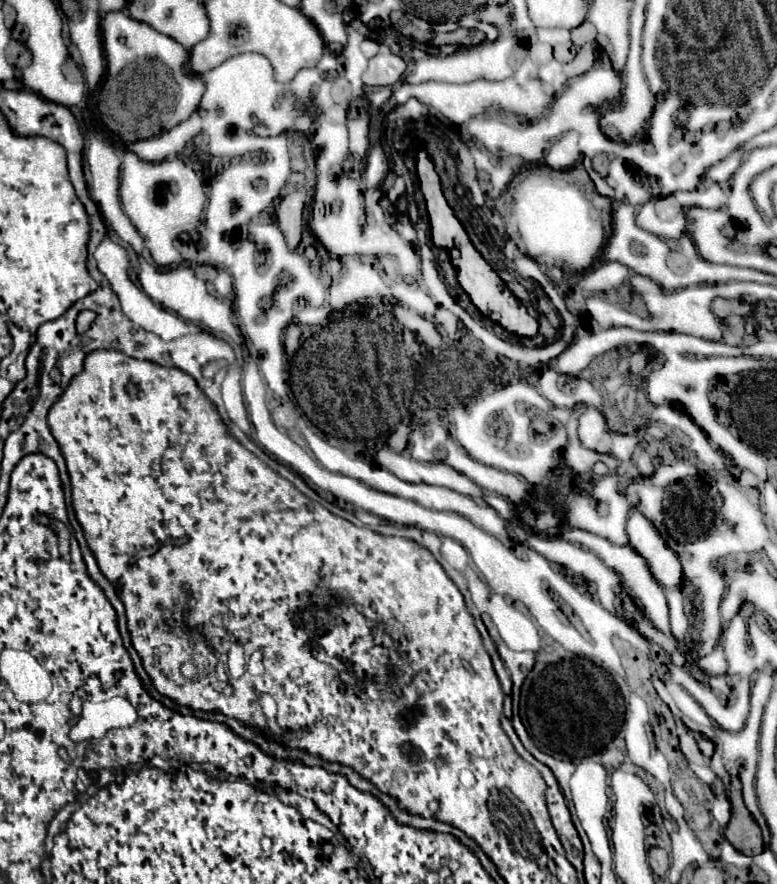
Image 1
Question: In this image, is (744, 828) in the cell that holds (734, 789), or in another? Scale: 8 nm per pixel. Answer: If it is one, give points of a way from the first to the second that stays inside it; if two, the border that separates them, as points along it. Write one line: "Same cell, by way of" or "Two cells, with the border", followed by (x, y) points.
Same cell, by way of (738, 809)

